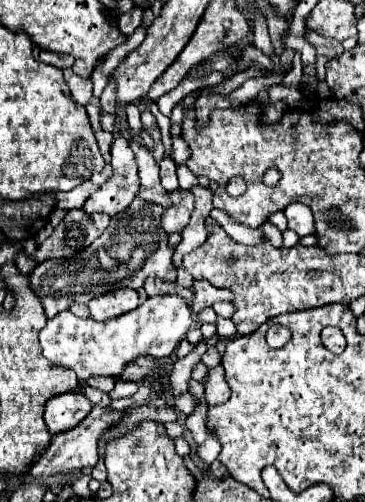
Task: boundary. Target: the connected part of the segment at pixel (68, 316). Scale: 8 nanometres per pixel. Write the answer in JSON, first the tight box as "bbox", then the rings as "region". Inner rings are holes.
{"bbox":[39,294,193,380],"region":[[[177,294],[151,296],[135,310],[113,318],[111,322],[95,322],[91,318],[77,318],[69,310],[59,312],[39,332],[43,356],[55,364],[75,370],[79,380],[89,376],[119,376],[121,370],[137,356],[165,358],[171,356],[177,344],[191,328],[193,312],[189,304]]]}

